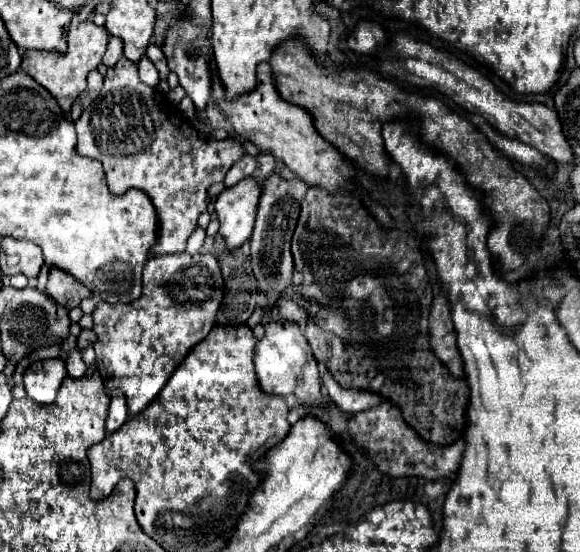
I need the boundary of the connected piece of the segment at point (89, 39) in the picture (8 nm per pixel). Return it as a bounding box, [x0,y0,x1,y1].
[22,18,108,112]

